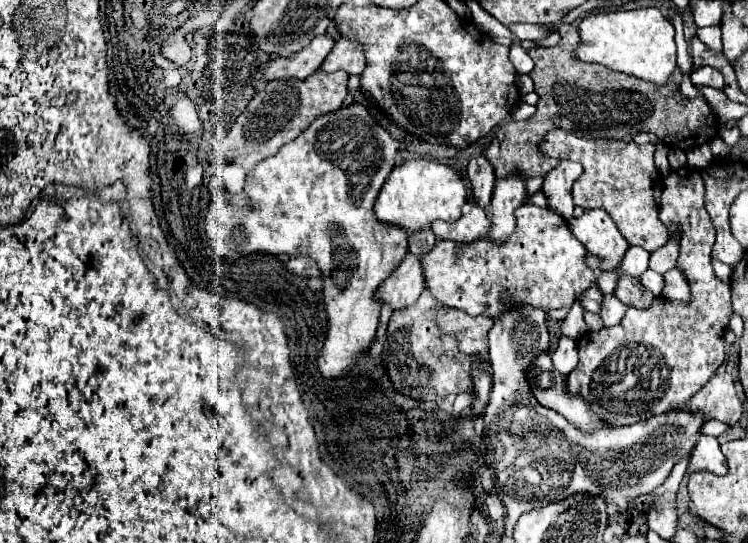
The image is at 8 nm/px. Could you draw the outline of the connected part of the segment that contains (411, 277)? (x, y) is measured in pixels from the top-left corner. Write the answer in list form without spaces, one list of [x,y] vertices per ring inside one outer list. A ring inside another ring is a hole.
[[[407,254],[399,268],[395,268],[395,272],[391,272],[391,276],[381,284],[375,296],[379,296],[379,300],[389,304],[393,310],[409,308],[423,292],[423,286],[423,268],[417,256]]]

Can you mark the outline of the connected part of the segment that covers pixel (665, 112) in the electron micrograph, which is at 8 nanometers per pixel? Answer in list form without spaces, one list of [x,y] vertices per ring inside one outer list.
[[[561,24],[557,32],[561,36],[557,46],[537,46],[529,50],[529,56],[535,62],[529,76],[535,84],[535,92],[539,94],[537,112],[529,120],[501,124],[485,152],[497,178],[507,176],[511,168],[519,168],[519,172],[527,178],[551,172],[559,160],[539,154],[539,140],[555,128],[565,128],[575,136],[589,140],[615,138],[623,142],[629,142],[637,132],[653,132],[661,142],[683,152],[693,150],[701,144],[701,140],[709,142],[717,136],[717,116],[711,112],[711,106],[703,100],[703,96],[685,98],[685,102],[677,98],[675,90],[679,90],[683,78],[679,68],[671,74],[671,80],[667,80],[665,86],[651,84],[599,64],[577,62],[573,56],[579,44],[577,28],[573,24]]]

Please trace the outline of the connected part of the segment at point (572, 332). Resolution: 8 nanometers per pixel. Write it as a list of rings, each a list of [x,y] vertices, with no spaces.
[[[575,302],[569,310],[569,314],[565,316],[565,320],[561,324],[561,332],[563,332],[563,336],[573,338],[573,340],[579,340],[579,336],[583,336],[583,332],[587,332],[587,326],[583,320],[583,308],[579,302]]]

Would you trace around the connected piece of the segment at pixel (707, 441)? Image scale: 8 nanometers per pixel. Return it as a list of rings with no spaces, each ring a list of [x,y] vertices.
[[[701,436],[697,446],[691,452],[687,476],[695,472],[711,472],[717,476],[727,474],[727,460],[723,458],[723,452],[719,448],[717,438],[713,436]]]

